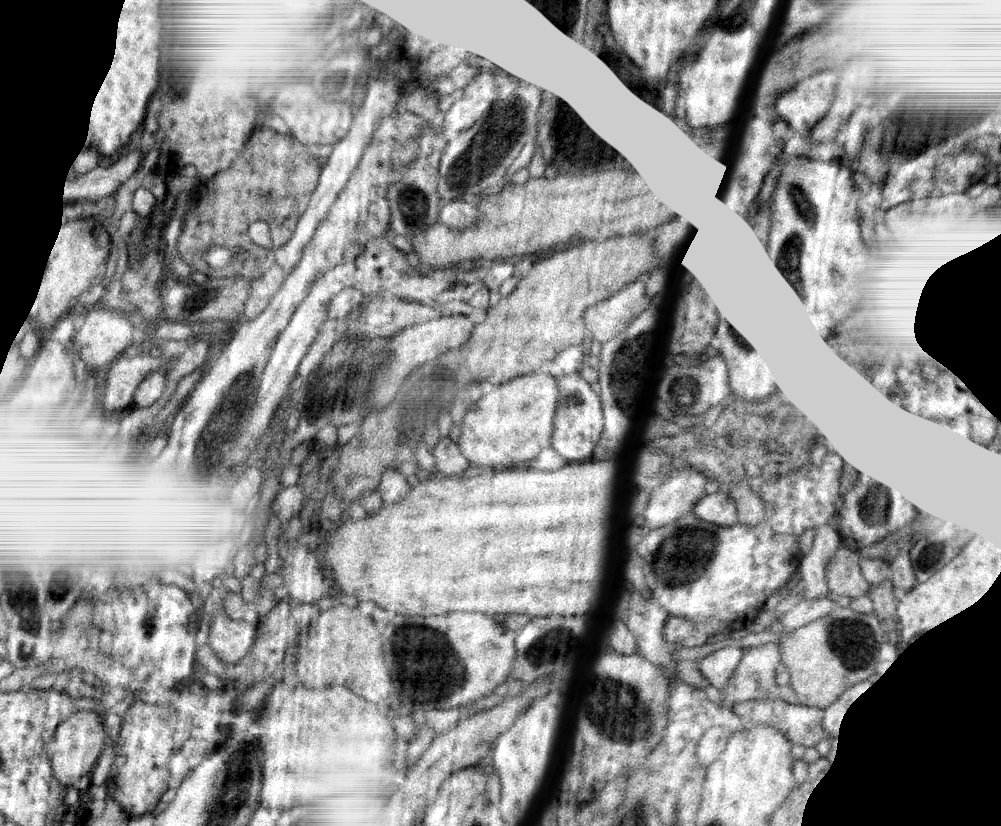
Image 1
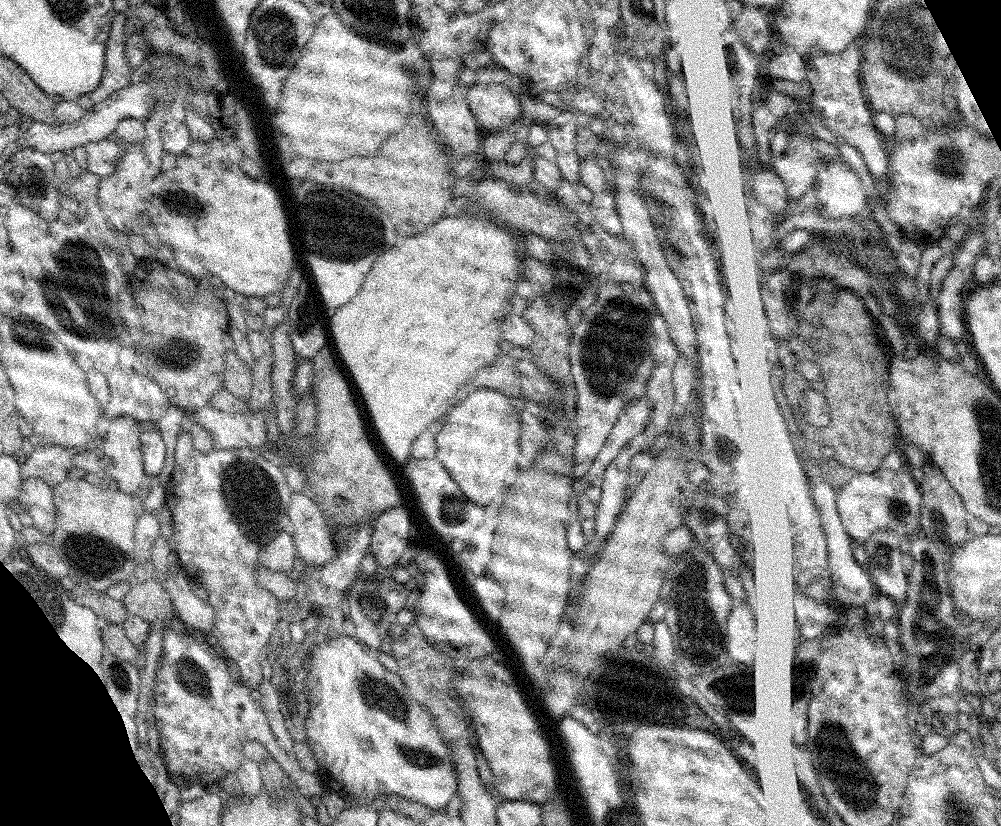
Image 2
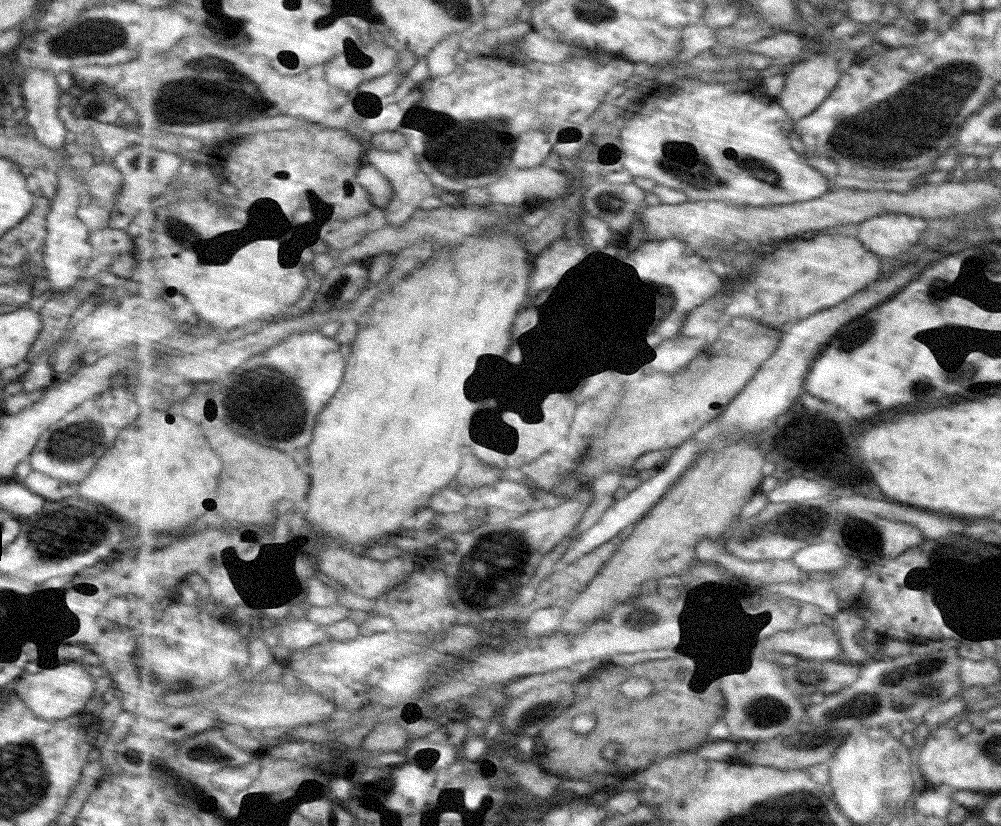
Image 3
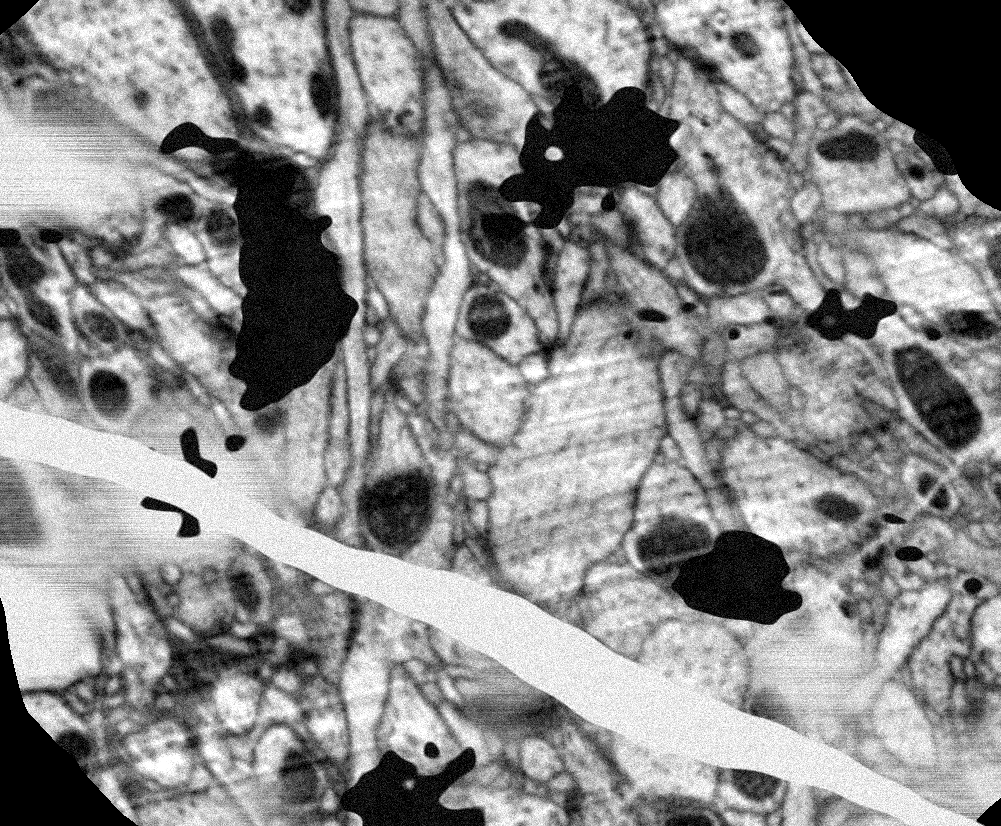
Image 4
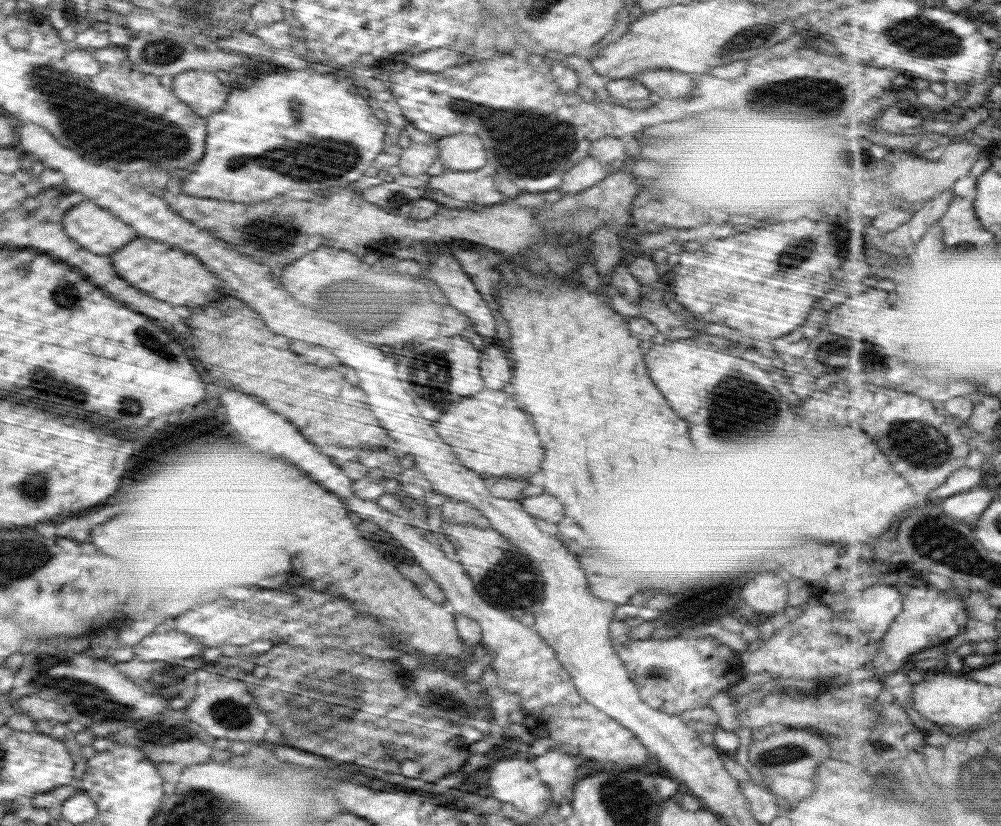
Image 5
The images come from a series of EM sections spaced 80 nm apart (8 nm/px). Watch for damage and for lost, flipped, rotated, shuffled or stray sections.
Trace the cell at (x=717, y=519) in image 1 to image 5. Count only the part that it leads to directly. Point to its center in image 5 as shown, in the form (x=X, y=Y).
(x=465, y=153)

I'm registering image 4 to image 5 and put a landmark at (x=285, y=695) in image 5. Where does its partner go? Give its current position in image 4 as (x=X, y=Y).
(x=157, y=422)

